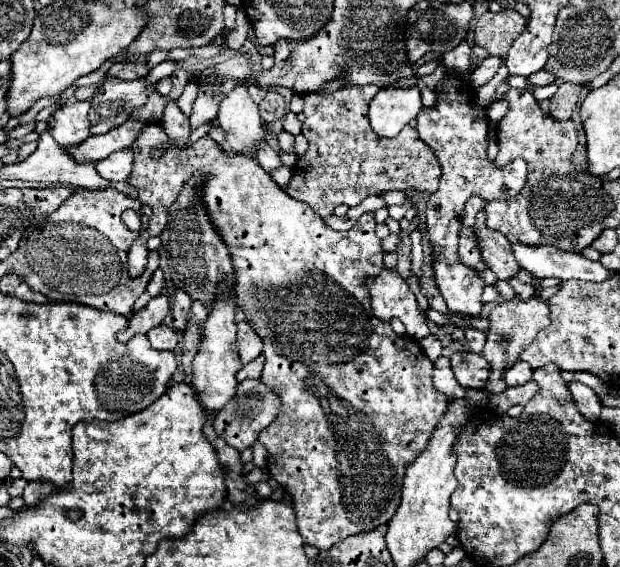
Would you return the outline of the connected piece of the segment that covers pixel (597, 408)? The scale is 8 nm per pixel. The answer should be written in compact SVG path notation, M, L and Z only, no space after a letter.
M567 382L569 384L569 392L577 404L577 410L587 418L587 420L597 420L601 414L601 400L599 396L585 384L581 382Z

